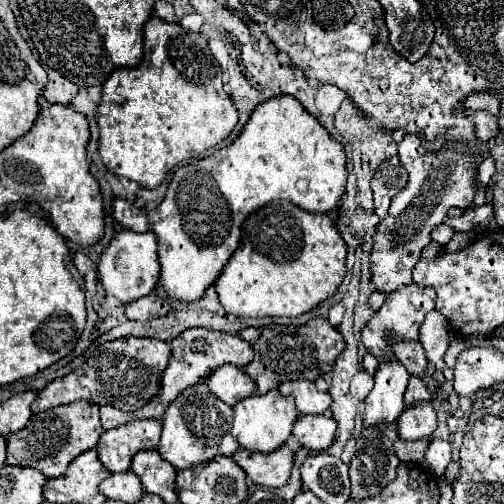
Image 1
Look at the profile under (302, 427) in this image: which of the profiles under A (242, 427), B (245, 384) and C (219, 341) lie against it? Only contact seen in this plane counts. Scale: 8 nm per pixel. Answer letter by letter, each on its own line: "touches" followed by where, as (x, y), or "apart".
A: touches (294, 424)
B: apart
C: apart

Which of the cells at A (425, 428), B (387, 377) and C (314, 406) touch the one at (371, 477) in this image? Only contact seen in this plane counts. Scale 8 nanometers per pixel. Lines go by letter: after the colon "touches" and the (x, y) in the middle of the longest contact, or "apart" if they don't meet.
A: touches (397, 429)
B: touches (382, 421)
C: apart

